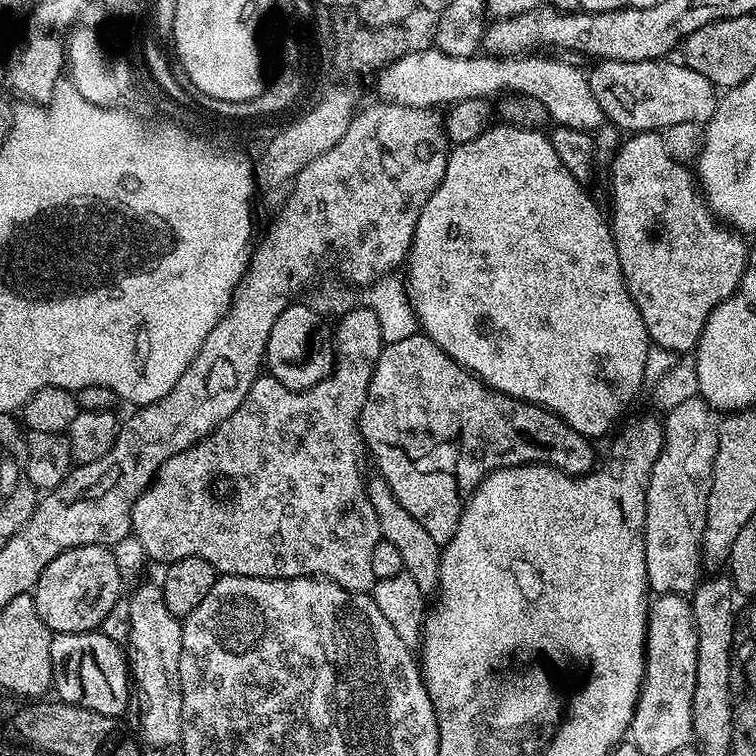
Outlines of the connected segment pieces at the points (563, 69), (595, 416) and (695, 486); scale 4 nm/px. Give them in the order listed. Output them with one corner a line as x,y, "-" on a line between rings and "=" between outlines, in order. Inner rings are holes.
435,46
422,48
380,69
375,80
376,92
380,95
377,97
381,101
411,108
432,108
436,104
451,106
466,98
519,94
538,98
559,127
592,132
605,123
604,111
590,90
585,69
567,59
551,60
548,54
448,56
=
503,122
493,123
478,138
474,138
474,142
455,145
449,151
448,161
446,162
446,174
442,174
442,182
438,182
434,194
430,194
426,206
422,206
422,214
418,214
418,222
416,223
414,238
412,239
412,249
409,250
406,261
406,269
408,268
406,287
408,289
408,300
412,303
412,309
416,312
416,318
423,335
429,336
438,347
446,350
446,354
450,354
450,358
454,358
454,362
458,362
463,368
473,372
483,384
489,384
494,390
519,400
525,400
531,404
540,404
544,408
549,408
554,415
562,417
567,424
574,426
574,430
578,430
578,434
589,438
597,438
596,436
606,435
615,426
616,419
627,410
628,403
639,394
640,387
644,384
644,371
648,368
650,341
646,326
642,322
642,314
638,314
638,306
634,306
634,298
630,298
628,287
624,281
622,266
618,258
618,250
612,237
612,226
609,217
605,213
604,216
600,213
599,206
592,201
591,194
584,187
585,185
581,181
574,178
574,174
570,174
570,170
566,170
566,166
562,166
562,158
558,158
551,139
543,131
534,128
519,128
518,126
512,126
=
699,395
694,398
686,398
686,402
678,402
678,406
667,409
666,416
668,418
663,419
664,426
664,445
662,446
662,454
658,454
658,458
654,462
652,467
652,473
650,474
650,482
648,484
648,489
645,494
645,506
646,506
646,518
644,522
644,546
646,550
646,574
648,575
648,586
653,593
662,595
674,595
676,593
691,594
695,592
696,585
700,583
702,579
702,573
700,573
700,568
702,569
702,553
704,550
704,531
706,530
706,510
708,509
708,499
710,498
710,486
712,485
712,475
714,474
714,458
718,454
718,431
714,427
714,420
712,424
712,416
714,417
713,409
709,408
708,403
705,400
700,399

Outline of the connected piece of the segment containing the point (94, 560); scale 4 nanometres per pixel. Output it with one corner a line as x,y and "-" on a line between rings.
87,544
58,554
42,570
34,589
36,609
46,626
57,632
94,632
122,599
122,577
111,547

